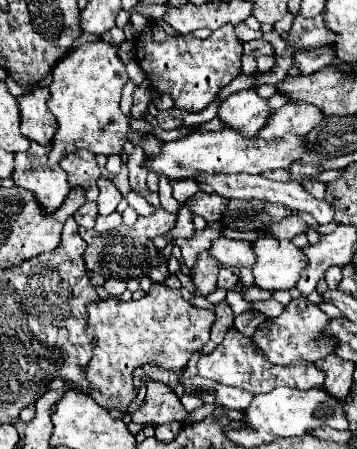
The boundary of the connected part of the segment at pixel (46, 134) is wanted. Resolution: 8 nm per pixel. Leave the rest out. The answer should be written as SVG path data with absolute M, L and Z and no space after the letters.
M37 88L17 100L21 108L21 134L41 146L49 146L53 132L57 132L57 120L53 120L53 114L47 108L49 90Z

